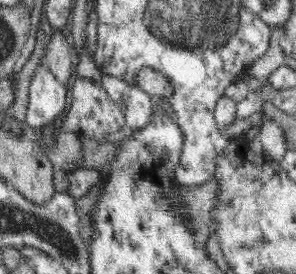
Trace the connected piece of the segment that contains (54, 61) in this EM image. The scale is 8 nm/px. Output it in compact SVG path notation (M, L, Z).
M55 31L52 39L48 41L46 48L46 61L48 68L52 74L64 84L66 87L72 75L72 57L73 53L70 49L68 39L60 31Z

